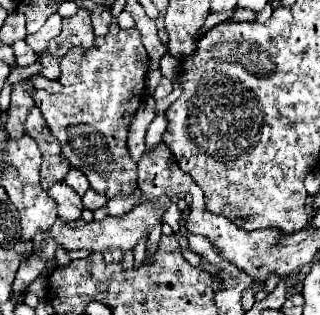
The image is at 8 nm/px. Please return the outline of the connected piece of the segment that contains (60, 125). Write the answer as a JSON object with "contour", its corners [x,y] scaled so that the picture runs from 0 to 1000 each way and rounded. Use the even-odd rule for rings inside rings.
{"contour":[[[413,89],[413,95],[375,95],[369,108],[306,114],[294,152],[281,159],[225,152],[194,184],[188,216],[194,216],[188,267],[200,273],[194,292],[156,298],[144,286],[113,286],[106,317],[125,356],[138,362],[156,419],[188,444],[194,489],[219,508],[231,533],[269,552],[269,565],[306,610],[331,616],[338,629],[363,622],[369,610],[406,622],[431,584],[425,584],[425,521],[413,514],[394,470],[394,425],[406,381],[419,375],[419,356],[438,337],[438,298],[450,292],[450,248],[463,229],[463,171],[444,146],[438,102]]]}

